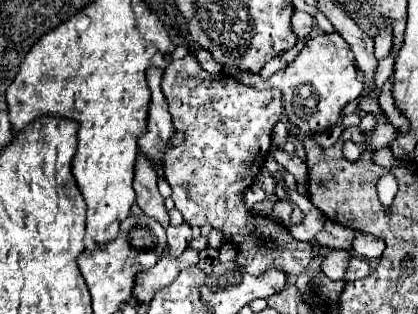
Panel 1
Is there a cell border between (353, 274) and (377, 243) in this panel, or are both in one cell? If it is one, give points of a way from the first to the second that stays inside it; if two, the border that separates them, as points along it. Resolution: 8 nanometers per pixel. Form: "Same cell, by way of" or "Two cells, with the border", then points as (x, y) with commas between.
Two cells, with the border (354, 254), (369, 260)

